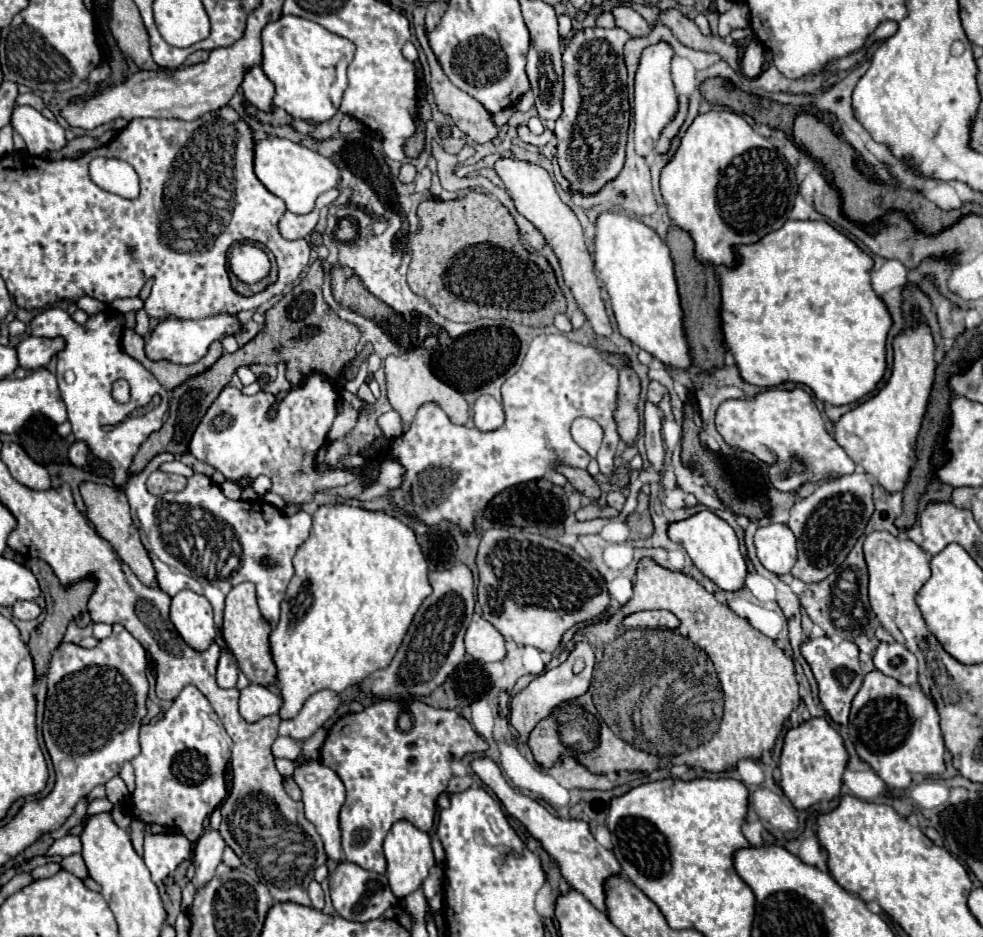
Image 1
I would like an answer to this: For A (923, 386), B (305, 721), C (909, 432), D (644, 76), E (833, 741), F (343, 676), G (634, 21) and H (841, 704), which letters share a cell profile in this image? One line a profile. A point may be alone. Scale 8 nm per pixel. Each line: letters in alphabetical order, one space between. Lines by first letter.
A C
B
D
E
F
G
H

